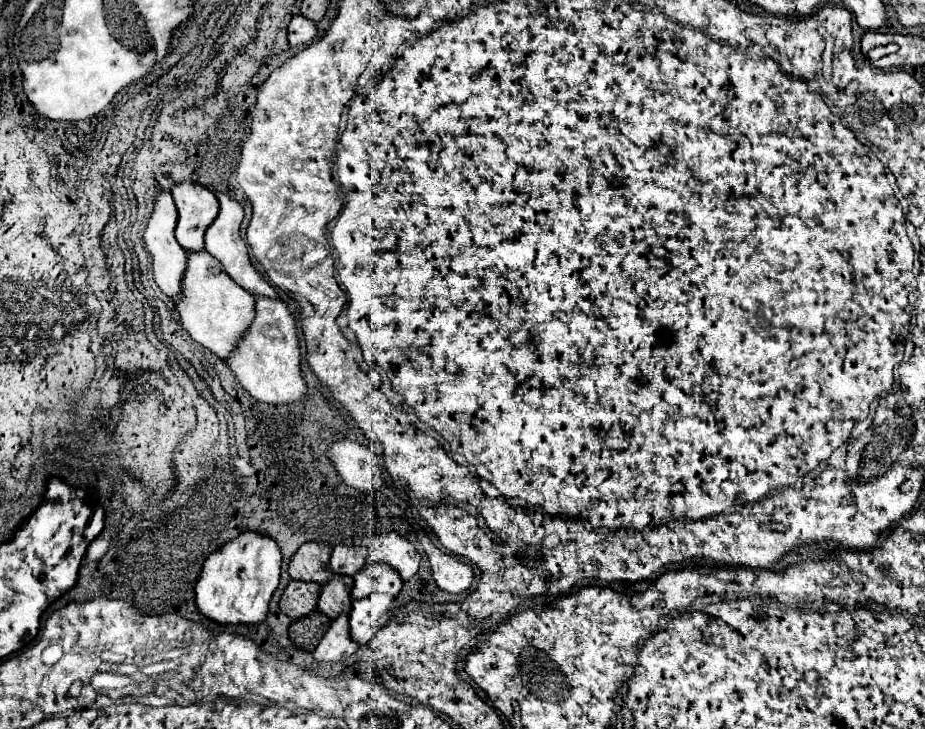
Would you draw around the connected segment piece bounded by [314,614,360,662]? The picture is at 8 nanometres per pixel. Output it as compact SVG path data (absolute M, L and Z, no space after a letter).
M340 614L336 620L332 620L328 632L322 636L320 644L314 650L316 660L324 662L340 662L354 654L360 648L358 642L352 640L350 636L350 626L348 626L348 616Z

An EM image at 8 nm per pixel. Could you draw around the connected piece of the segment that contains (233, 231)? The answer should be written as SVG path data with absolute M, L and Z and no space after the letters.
M216 194L216 196L218 196L218 200L220 200L220 212L218 212L218 218L216 218L216 220L210 224L210 228L206 230L206 250L208 250L214 258L218 258L218 260L222 262L224 270L228 272L228 276L230 276L236 284L240 284L246 292L250 292L250 294L254 294L254 296L264 296L264 298L276 300L276 298L278 298L278 292L276 292L274 286L270 286L270 284L264 280L264 276L256 270L256 266L254 266L252 260L250 260L248 248L246 248L244 240L240 238L240 222L242 222L242 218L244 218L242 206L240 206L236 200L228 198L226 194Z

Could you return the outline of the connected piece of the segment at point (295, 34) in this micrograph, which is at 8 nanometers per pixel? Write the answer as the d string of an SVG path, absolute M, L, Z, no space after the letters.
M294 16L288 26L288 42L292 48L306 46L316 36L316 24L304 16Z

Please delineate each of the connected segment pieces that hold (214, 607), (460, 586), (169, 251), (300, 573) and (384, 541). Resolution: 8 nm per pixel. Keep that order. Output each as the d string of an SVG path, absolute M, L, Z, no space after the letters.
M242 532L212 552L196 582L200 612L220 624L256 624L266 618L268 602L280 582L282 552L274 538L258 532Z
M416 524L416 534L418 534L418 540L422 542L422 546L428 554L430 568L432 568L432 578L438 584L438 588L446 590L446 592L452 592L452 594L466 592L472 586L474 570L468 564L464 564L462 560L458 560L456 556L442 552L430 540L430 536L424 532L424 528L420 524Z
M160 194L152 212L152 218L146 226L144 232L144 242L146 250L152 254L152 268L154 268L154 280L164 294L178 300L182 296L182 276L186 272L186 250L176 242L174 238L174 228L176 228L176 204L170 194Z
M306 542L298 548L298 552L290 560L290 576L294 580L308 580L326 584L334 574L330 568L330 552L332 546L326 542Z
M398 532L376 534L372 538L368 562L386 562L386 564L390 564L394 570L398 570L402 580L408 580L410 576L414 576L418 572L420 560L422 560L422 556Z

